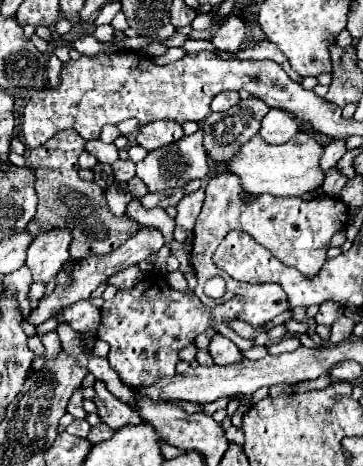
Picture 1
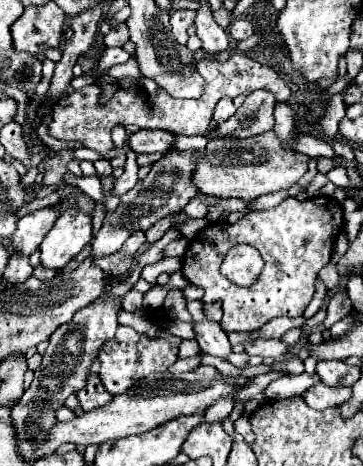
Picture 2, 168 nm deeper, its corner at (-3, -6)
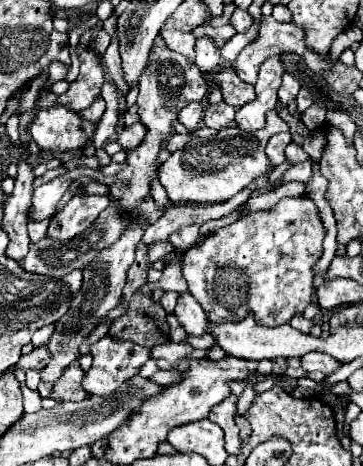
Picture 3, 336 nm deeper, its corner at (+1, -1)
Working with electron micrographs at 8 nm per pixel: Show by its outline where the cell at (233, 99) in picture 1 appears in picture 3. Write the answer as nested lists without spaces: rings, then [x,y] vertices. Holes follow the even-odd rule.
[[[221,101],[221,103],[209,105],[205,109],[203,123],[207,127],[213,127],[213,129],[223,129],[223,127],[227,127],[227,125],[233,123],[233,117],[235,117],[235,107],[231,107],[225,101]]]

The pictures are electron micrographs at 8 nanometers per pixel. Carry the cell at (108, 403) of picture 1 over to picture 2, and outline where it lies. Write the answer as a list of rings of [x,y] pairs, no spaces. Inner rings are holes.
[[[89,372],[87,376],[87,384],[85,388],[81,388],[79,392],[75,392],[81,408],[87,412],[87,410],[93,410],[95,406],[103,406],[111,400],[111,394],[107,394],[107,390],[103,390],[103,384],[99,382],[99,376]]]

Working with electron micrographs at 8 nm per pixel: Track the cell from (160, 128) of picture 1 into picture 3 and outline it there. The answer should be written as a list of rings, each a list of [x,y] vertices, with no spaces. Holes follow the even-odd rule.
[[[133,123],[133,125],[125,127],[125,129],[119,133],[117,143],[119,143],[125,151],[131,151],[131,149],[135,149],[135,147],[139,145],[139,141],[143,141],[145,133],[147,133],[147,129],[143,129],[141,123]]]

